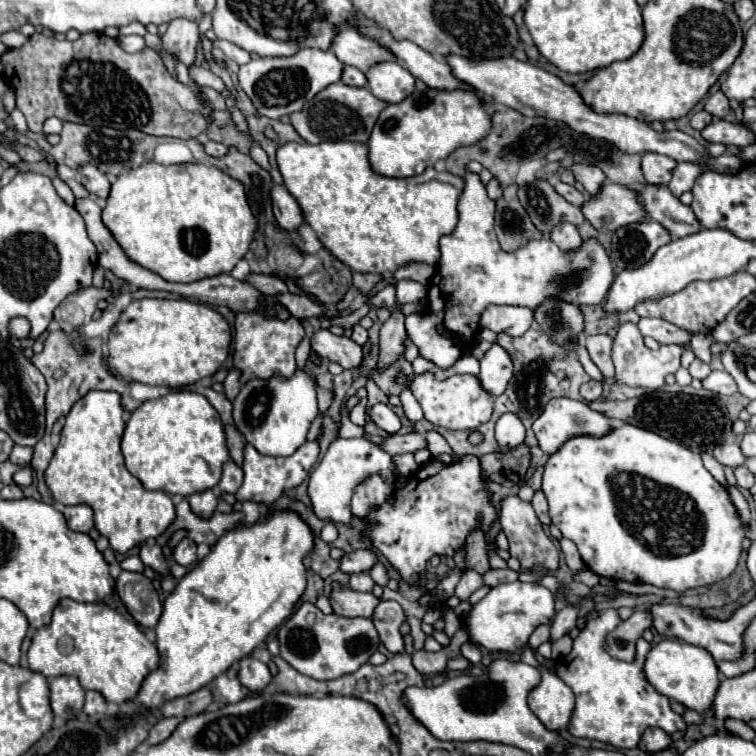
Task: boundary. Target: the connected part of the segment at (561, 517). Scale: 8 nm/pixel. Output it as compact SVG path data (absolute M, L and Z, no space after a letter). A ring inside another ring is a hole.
M620 424L614 426L608 436L572 436L572 440L566 440L546 462L544 466L544 480L542 480L542 492L546 494L548 506L550 506L550 518L552 524L558 526L564 538L572 540L588 566L588 570L596 572L598 576L610 578L610 580L626 580L626 582L642 582L642 584L652 584L658 588L668 588L678 594L690 590L690 588L700 588L714 584L722 578L728 578L740 558L742 552L742 540L744 540L744 528L740 522L740 516L728 496L728 490L714 480L714 476L704 468L700 454L690 452L686 446L676 444L672 440L666 440L650 430L636 428L632 424Z

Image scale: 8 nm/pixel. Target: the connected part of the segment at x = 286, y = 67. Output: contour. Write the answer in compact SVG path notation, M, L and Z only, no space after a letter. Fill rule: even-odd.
M300 50L290 58L252 58L248 64L240 66L238 86L250 98L260 116L280 118L292 112L298 112L306 100L314 98L326 86L340 82L344 72L344 64L332 56L332 50Z

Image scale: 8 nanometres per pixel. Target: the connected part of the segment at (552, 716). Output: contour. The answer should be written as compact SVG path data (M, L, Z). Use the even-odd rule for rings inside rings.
M542 670L540 684L528 694L528 706L548 730L562 730L570 722L574 694L554 672Z

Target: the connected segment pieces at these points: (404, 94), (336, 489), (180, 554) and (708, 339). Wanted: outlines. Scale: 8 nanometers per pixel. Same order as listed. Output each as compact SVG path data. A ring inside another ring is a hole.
M396 62L372 66L366 72L366 78L370 92L388 104L398 104L400 100L408 98L408 92L414 92L416 88L416 78Z
M336 438L328 446L322 462L314 468L314 472L310 474L310 480L308 480L308 496L310 496L316 516L322 520L332 520L332 522L350 522L350 518L352 518L352 512L350 512L352 490L358 482L362 482L366 476L370 476L374 472L382 474L386 480L394 478L392 460L390 458L382 460L376 444L372 444L364 438L348 438L348 440Z
M184 538L174 550L174 560L182 566L192 566L198 560L196 558L196 544L190 538Z
M694 334L692 336L692 352L696 354L696 358L700 358L702 362L710 364L712 354L710 354L710 344L712 344L712 336L704 336L704 334Z

